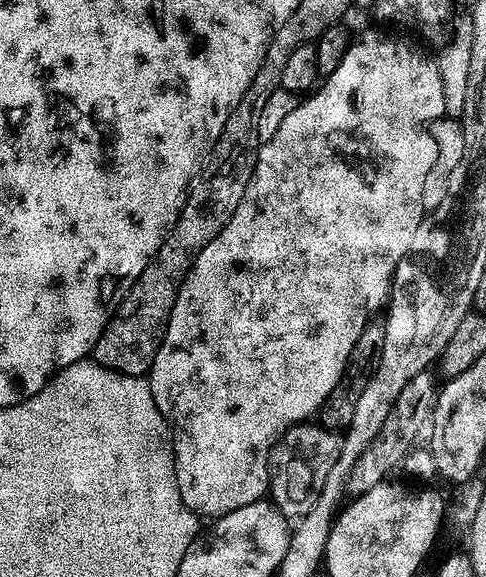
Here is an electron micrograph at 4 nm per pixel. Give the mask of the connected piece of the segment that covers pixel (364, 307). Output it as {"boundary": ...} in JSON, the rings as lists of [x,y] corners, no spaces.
{"boundary":[[[364,32],[353,39],[346,50],[346,58],[338,62],[338,70],[323,77],[319,87],[297,103],[295,110],[282,121],[282,126],[278,126],[274,138],[261,143],[252,181],[246,186],[233,216],[196,255],[192,268],[180,284],[158,354],[146,377],[152,401],[170,422],[176,488],[182,494],[182,502],[186,502],[197,516],[219,518],[234,510],[242,510],[242,506],[250,506],[250,502],[265,499],[270,488],[272,447],[293,426],[303,424],[319,413],[330,390],[334,390],[338,378],[342,378],[354,342],[358,342],[362,330],[370,323],[371,316],[368,315],[387,305],[398,262],[410,250],[410,242],[414,242],[414,234],[418,234],[418,226],[426,215],[422,206],[422,182],[426,182],[426,174],[430,174],[434,158],[438,158],[432,123],[445,115],[445,106],[440,65],[433,57],[431,60],[426,53],[411,48],[406,41],[395,40],[384,32]]]}

